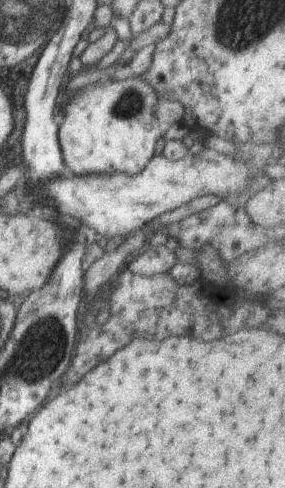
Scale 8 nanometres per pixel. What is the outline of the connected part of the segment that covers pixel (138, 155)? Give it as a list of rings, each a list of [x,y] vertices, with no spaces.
[[[137,75],[126,79],[109,79],[104,83],[95,82],[81,88],[81,91],[73,96],[72,101],[62,109],[62,119],[58,124],[58,138],[64,165],[67,165],[75,176],[93,172],[126,174],[141,172],[154,156],[155,143],[166,129],[155,116],[157,100],[158,95],[152,85]]]

